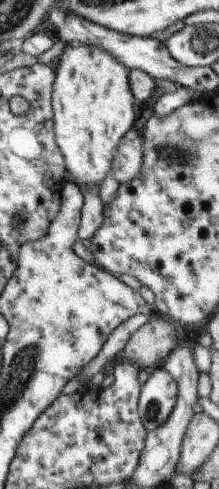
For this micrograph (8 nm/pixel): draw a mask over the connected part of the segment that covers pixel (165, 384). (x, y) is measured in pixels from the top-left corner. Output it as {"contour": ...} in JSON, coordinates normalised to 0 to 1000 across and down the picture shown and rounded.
{"contour":[[[735,746],[712,748],[667,781],[635,791],[626,812],[626,851],[667,883],[731,873],[767,857],[799,826],[804,806],[808,791],[790,775]]]}

